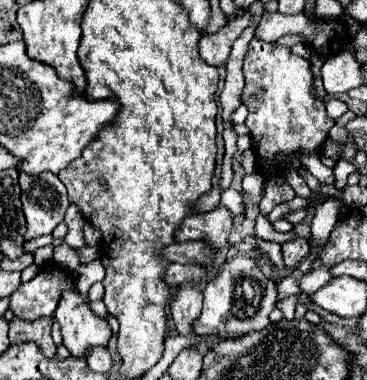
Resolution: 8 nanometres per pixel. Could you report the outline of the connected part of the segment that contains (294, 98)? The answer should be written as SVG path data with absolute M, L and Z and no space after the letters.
M254 37L248 43L248 53L244 57L242 69L246 81L242 103L250 111L246 127L252 135L258 171L262 169L262 165L270 171L276 171L278 153L318 153L328 139L328 129L334 125L334 121L328 117L324 103L318 101L312 93L310 61L294 55L290 49L276 47L274 43L264 43L262 39Z

